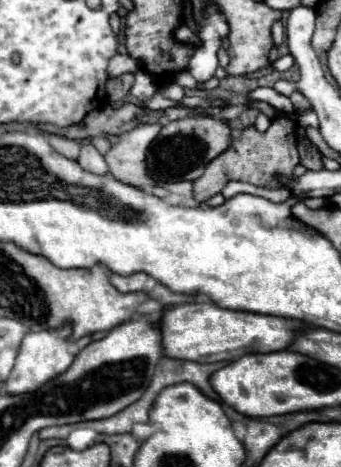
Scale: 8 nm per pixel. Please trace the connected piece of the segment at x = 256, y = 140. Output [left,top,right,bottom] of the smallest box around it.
[194,115,300,203]

